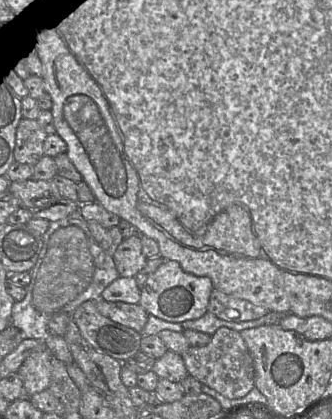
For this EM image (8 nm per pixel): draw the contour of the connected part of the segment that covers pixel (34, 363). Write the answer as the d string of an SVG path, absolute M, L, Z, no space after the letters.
M49 350L33 352L25 359L17 372L24 385L24 396L31 397L49 388L51 360Z

